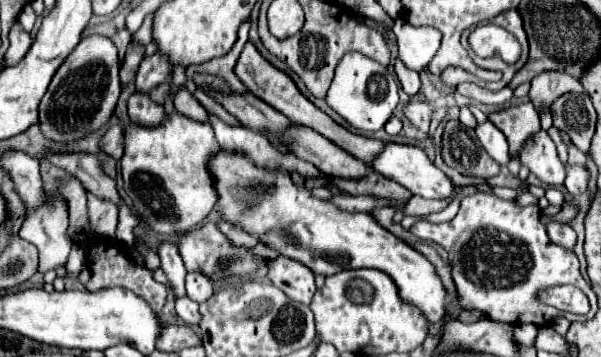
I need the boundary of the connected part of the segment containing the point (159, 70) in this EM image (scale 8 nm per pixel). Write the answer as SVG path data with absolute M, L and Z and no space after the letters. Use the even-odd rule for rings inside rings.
M155 53L141 61L137 79L135 79L135 89L139 93L147 93L149 89L159 85L167 77L169 77L169 61L165 61L165 57L161 57L161 53Z

